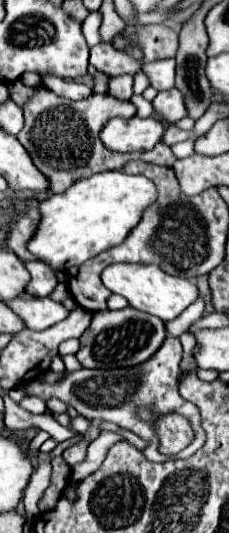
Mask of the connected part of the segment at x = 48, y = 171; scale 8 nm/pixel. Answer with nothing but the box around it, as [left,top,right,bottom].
[18,85,176,193]

